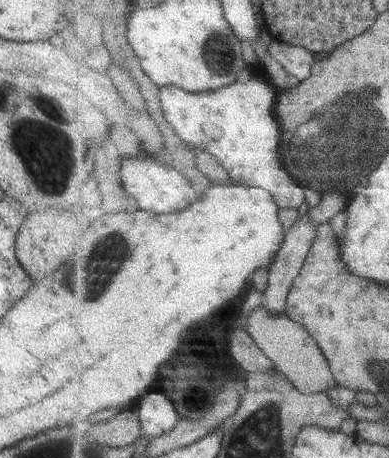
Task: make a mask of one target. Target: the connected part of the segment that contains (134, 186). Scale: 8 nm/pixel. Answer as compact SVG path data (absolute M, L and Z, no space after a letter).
M126 159L122 165L122 179L124 179L126 191L140 203L144 211L174 213L174 211L186 209L188 205L192 205L200 198L200 193L182 173L148 159Z

